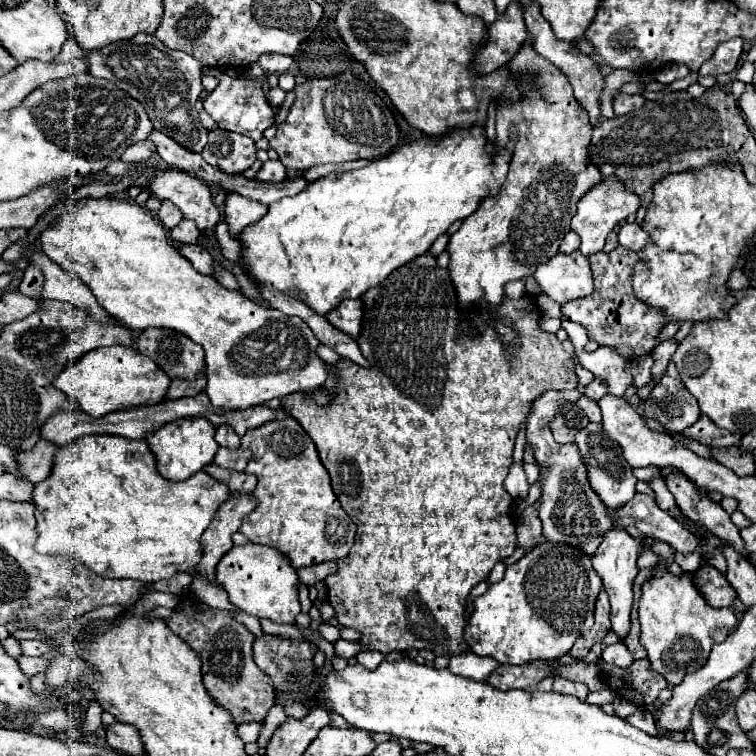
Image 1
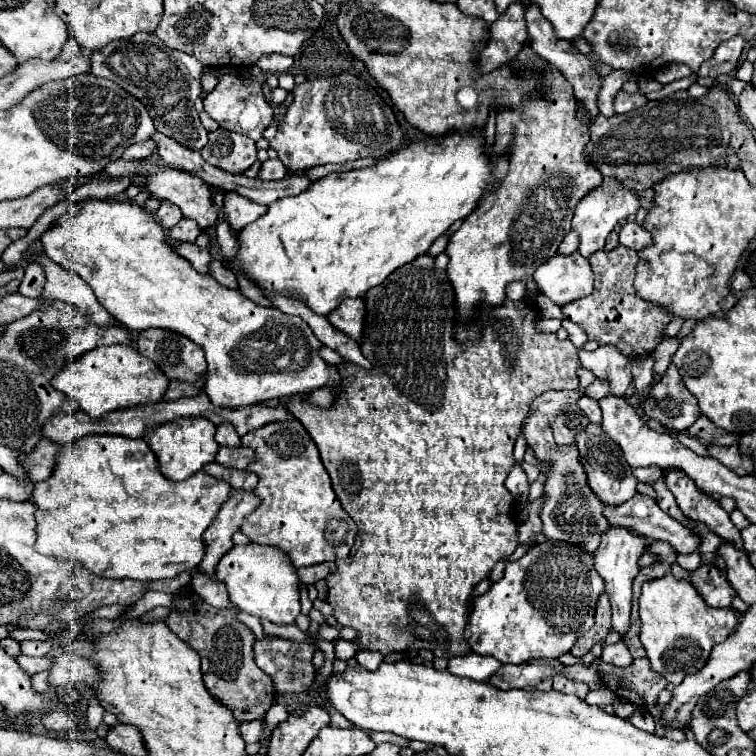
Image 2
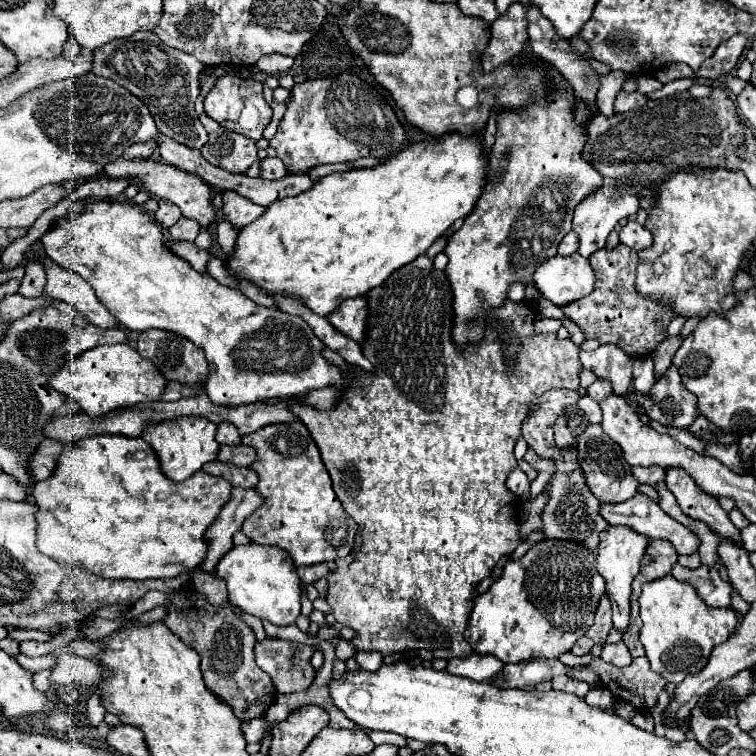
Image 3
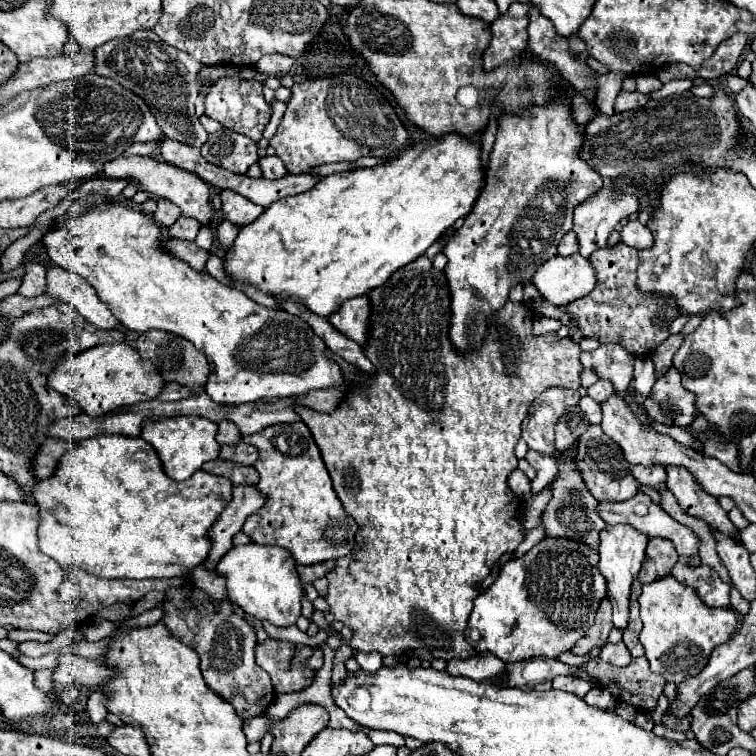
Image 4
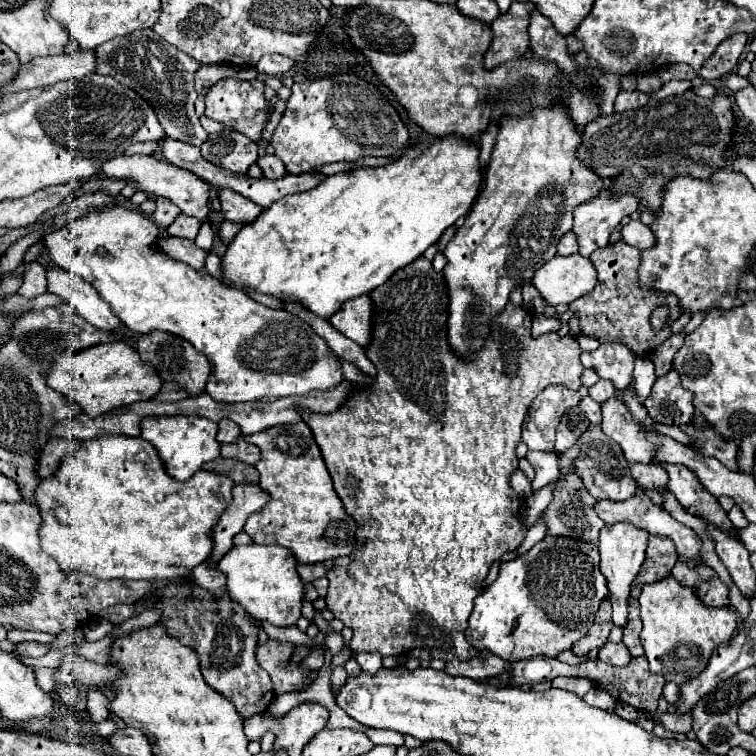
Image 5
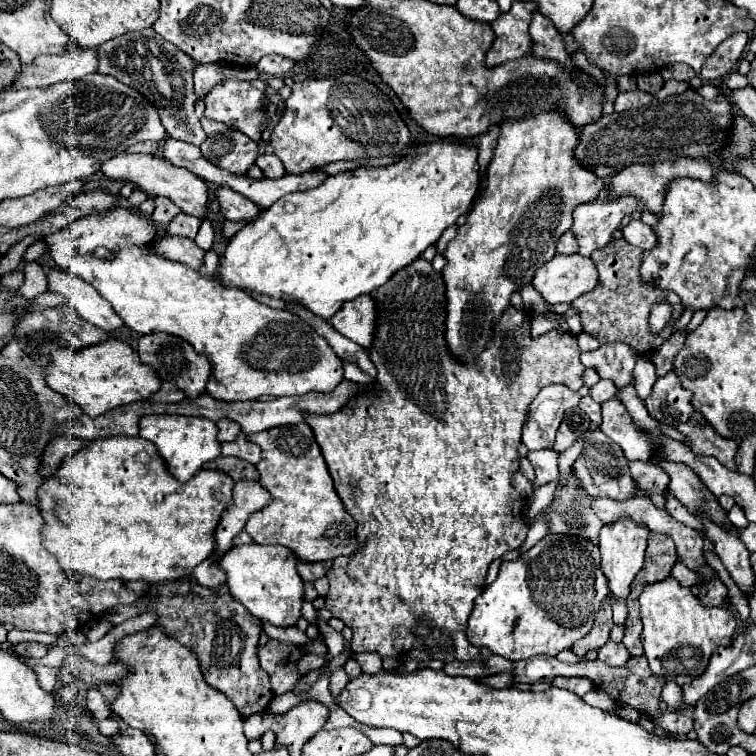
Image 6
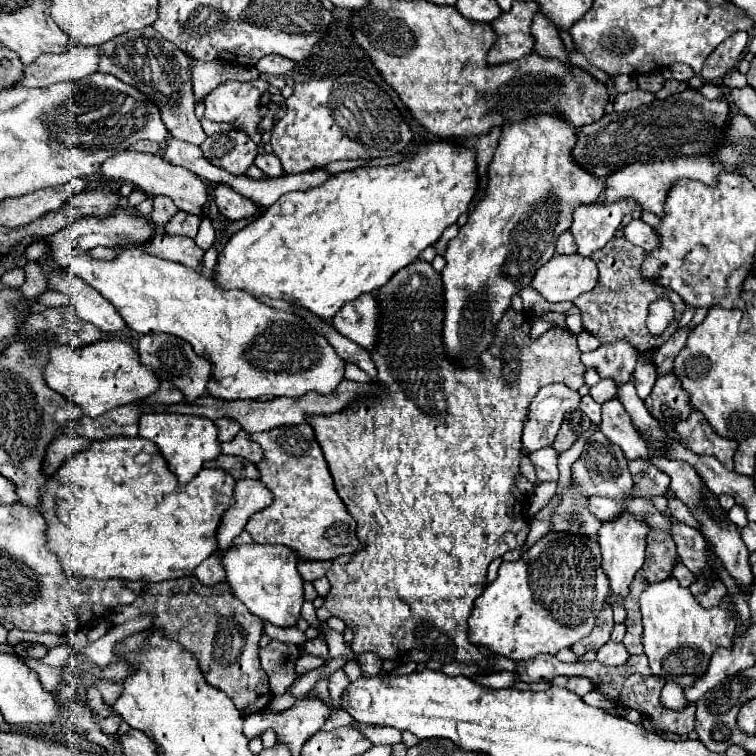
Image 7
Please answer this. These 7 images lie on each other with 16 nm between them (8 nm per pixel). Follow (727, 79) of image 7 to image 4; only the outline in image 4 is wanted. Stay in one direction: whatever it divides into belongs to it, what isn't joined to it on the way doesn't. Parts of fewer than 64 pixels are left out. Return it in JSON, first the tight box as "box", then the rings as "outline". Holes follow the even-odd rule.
{"box":[720,74,748,94],"outline":[[[730,74],[728,78],[726,78],[726,76],[720,76],[720,82],[724,82],[724,80],[726,80],[726,86],[728,86],[734,94],[738,94],[738,92],[748,84],[746,80],[742,80],[742,78],[736,76],[736,74]]]}

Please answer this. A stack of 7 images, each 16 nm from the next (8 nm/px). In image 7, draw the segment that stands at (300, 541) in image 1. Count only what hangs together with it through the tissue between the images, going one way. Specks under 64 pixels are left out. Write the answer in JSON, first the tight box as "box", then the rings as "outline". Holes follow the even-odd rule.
{"box":[246,424,360,560],"outline":[[[308,424],[278,426],[252,434],[250,440],[262,446],[262,460],[256,464],[260,482],[272,492],[272,504],[250,516],[246,530],[258,544],[284,544],[302,560],[334,560],[360,548],[356,522],[334,490],[328,464]]]}

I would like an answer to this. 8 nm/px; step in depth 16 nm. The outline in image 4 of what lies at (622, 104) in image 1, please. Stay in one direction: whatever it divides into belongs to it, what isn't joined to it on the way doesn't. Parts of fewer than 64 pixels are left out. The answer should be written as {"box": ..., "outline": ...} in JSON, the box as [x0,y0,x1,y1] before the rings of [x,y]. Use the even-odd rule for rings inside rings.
{"box":[614,92,648,112],"outline":[[[620,92],[616,96],[616,102],[614,102],[614,110],[616,112],[626,112],[626,110],[634,110],[634,108],[640,108],[648,102],[648,96],[646,94],[640,94],[640,92]]]}

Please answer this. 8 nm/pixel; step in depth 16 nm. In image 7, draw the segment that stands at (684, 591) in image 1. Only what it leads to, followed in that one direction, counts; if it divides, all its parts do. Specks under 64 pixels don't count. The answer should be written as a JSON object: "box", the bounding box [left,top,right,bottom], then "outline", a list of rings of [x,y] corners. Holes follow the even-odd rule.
{"box":[640,576,736,688],"outline":[[[672,576],[644,588],[640,596],[640,610],[644,624],[644,654],[648,656],[650,670],[656,676],[664,676],[666,682],[676,682],[682,688],[692,684],[704,674],[716,648],[732,646],[736,630],[734,612],[724,608],[702,608],[690,588],[682,588]]]}

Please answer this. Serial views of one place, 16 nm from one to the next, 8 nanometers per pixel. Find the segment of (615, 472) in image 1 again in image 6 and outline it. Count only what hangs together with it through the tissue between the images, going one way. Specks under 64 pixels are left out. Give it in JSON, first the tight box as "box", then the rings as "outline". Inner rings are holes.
{"box":[574,426,636,500],"outline":[[[598,426],[590,428],[584,434],[584,446],[582,446],[582,454],[574,462],[574,474],[582,482],[584,492],[588,492],[594,498],[626,500],[636,492],[636,482],[630,476],[628,460],[624,458],[622,448],[618,444],[612,444],[612,440],[608,440],[608,436],[604,436]]]}

